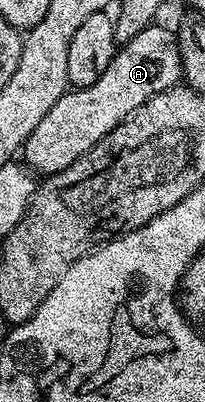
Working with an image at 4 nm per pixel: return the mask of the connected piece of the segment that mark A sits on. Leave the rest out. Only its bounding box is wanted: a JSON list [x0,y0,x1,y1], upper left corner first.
[22,22,184,177]

